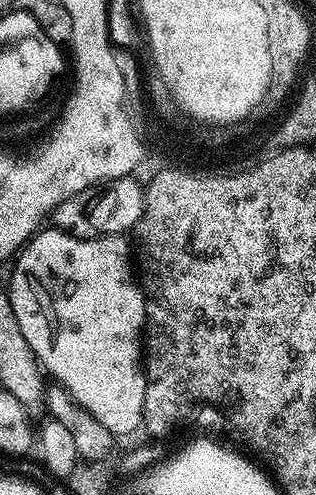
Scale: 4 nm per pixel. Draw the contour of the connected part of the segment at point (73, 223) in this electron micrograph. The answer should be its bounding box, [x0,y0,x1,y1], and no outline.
[55,177,145,238]

